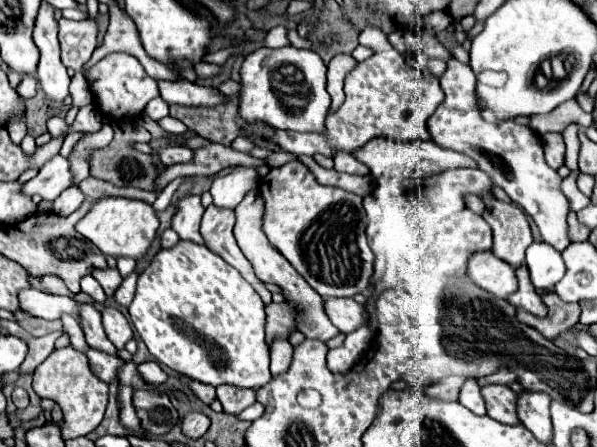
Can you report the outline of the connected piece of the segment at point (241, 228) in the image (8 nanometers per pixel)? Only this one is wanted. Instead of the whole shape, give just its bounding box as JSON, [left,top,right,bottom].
[235,188,339,342]

